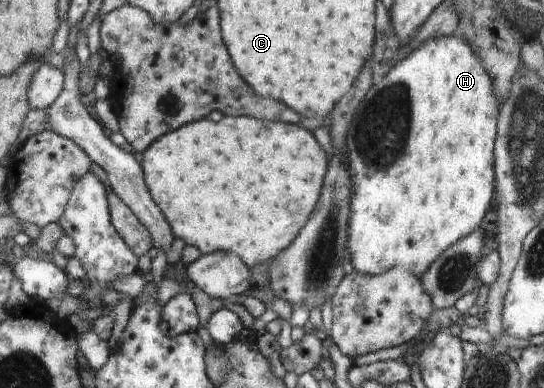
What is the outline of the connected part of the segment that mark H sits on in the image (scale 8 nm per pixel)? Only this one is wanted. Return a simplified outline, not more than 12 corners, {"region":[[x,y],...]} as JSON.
{"region":[[458,33],[345,140],[355,272],[420,278],[493,199],[494,82]]}

